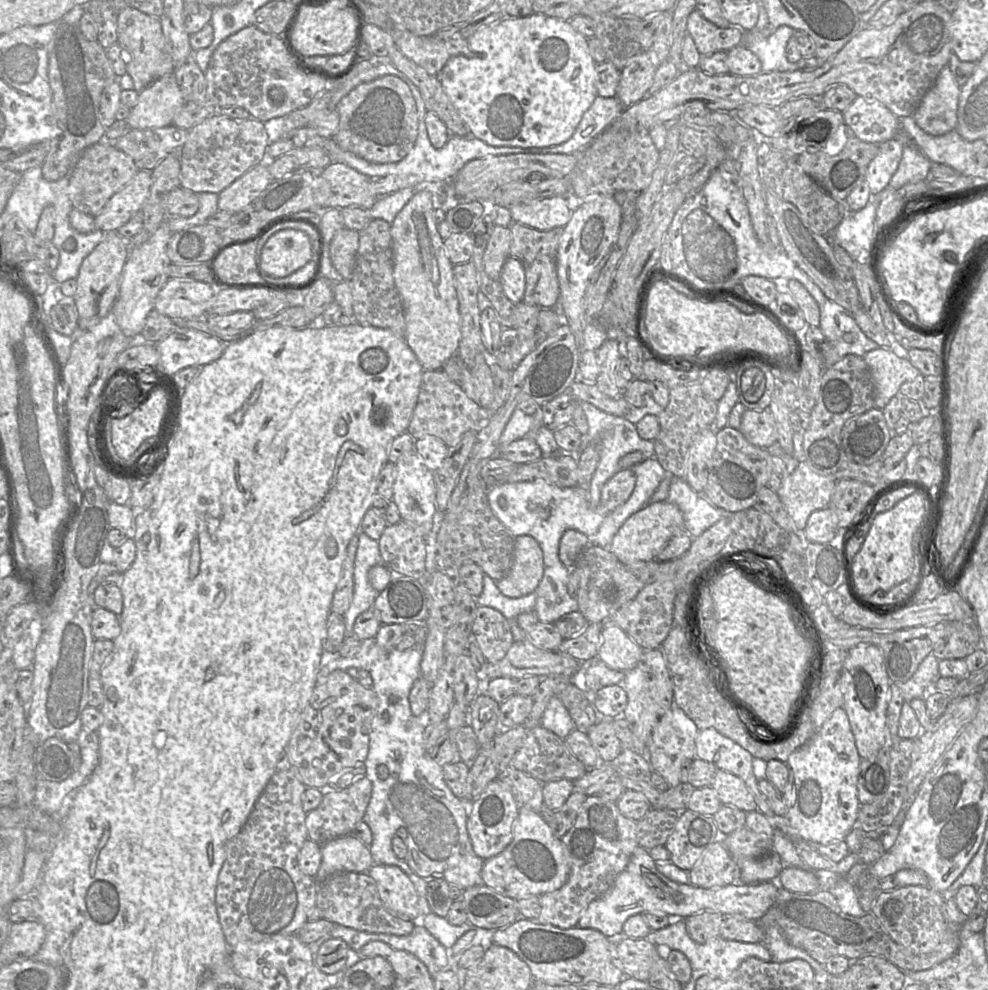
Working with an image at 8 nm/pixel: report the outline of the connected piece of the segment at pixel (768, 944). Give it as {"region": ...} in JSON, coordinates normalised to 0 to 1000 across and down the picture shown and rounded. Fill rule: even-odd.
{"region":[[[780,915],[773,925],[765,931],[771,938],[772,948],[770,954],[779,962],[780,972],[793,973],[804,969],[811,969],[818,972],[824,982],[834,978],[834,975],[827,972],[815,961],[798,953],[790,943],[790,938],[785,930],[785,920],[783,916]]]}

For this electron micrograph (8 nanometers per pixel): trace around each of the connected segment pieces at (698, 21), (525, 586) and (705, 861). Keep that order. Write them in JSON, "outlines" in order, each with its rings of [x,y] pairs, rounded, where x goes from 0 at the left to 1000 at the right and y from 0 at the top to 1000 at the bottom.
{"outlines":[[[[706,9],[700,11],[695,20],[695,32],[711,57],[727,52],[738,52],[752,44],[753,31],[755,30],[749,26],[729,28],[714,19]]],[[[535,540],[523,541],[516,576],[502,591],[509,601],[525,604],[541,598],[550,579],[550,558],[545,547]]],[[[728,842],[724,849],[713,859],[707,870],[697,880],[697,892],[699,894],[709,897],[725,897],[748,892],[747,873],[732,853],[732,844],[735,843]]]]}

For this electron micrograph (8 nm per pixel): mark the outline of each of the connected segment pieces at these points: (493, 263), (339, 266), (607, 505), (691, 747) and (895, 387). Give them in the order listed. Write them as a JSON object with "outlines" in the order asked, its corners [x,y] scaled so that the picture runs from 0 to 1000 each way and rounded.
{"outlines":[[[[501,228],[489,258],[490,274],[498,283],[505,283],[510,266],[516,260],[516,229]]],[[[350,229],[342,232],[334,243],[334,263],[348,282],[356,278],[362,249],[363,234]]],[[[628,474],[609,492],[607,511],[619,517],[632,509],[639,501],[644,490],[644,479],[640,474]]],[[[682,707],[679,715],[667,726],[661,735],[655,751],[657,774],[660,775],[660,779],[668,782],[678,795],[683,795],[689,791],[688,777],[691,770],[704,765],[703,746],[706,739],[707,736],[704,731],[682,710]]],[[[897,335],[901,351],[878,356],[877,366],[885,388],[885,411],[894,413],[910,397],[911,390],[932,376],[919,363],[920,353],[910,347],[904,335]]]]}

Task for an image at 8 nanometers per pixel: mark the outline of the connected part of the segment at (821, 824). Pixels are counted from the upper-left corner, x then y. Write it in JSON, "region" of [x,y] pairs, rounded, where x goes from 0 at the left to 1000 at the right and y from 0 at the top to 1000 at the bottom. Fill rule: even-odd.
{"region":[[[849,714],[831,735],[795,770],[798,789],[791,800],[796,825],[808,843],[817,849],[840,853],[855,848],[866,834],[869,808],[867,790],[870,769],[856,718]]]}

